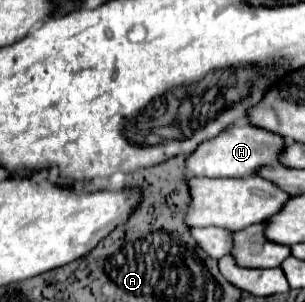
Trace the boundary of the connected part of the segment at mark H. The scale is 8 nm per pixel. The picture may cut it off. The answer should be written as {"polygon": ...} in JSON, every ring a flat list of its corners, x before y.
{"polygon":[[236,124,232,128,222,130,212,140,202,142,186,160,186,170,190,176,228,176,228,178,240,178,254,174,258,166,270,164,272,158,278,160,280,152,284,150,284,140,278,134,272,134,268,130,250,126,250,124]]}

